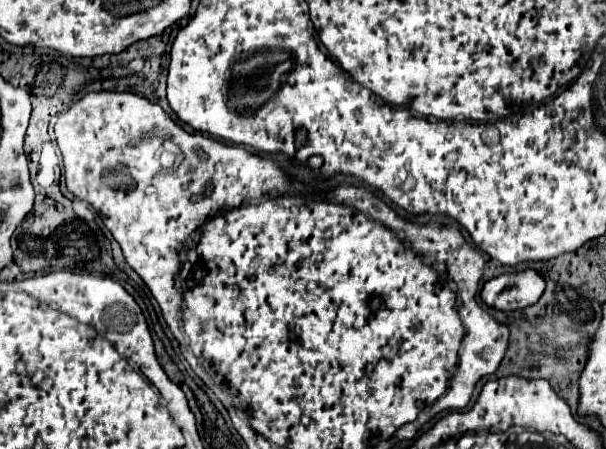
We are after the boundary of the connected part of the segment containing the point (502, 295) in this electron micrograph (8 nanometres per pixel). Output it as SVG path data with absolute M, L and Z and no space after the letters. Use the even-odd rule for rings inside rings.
M524 269L518 273L504 273L484 283L482 299L486 305L514 311L536 303L544 293L544 277L534 269Z

